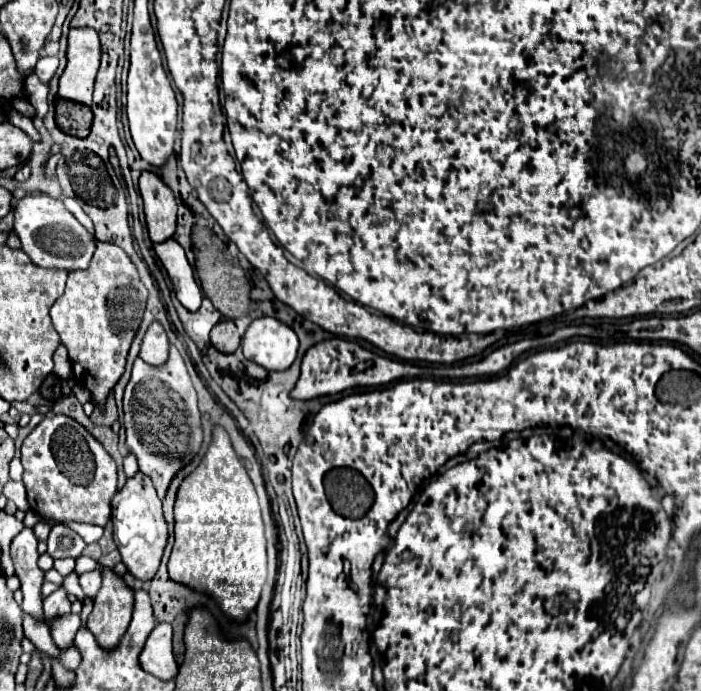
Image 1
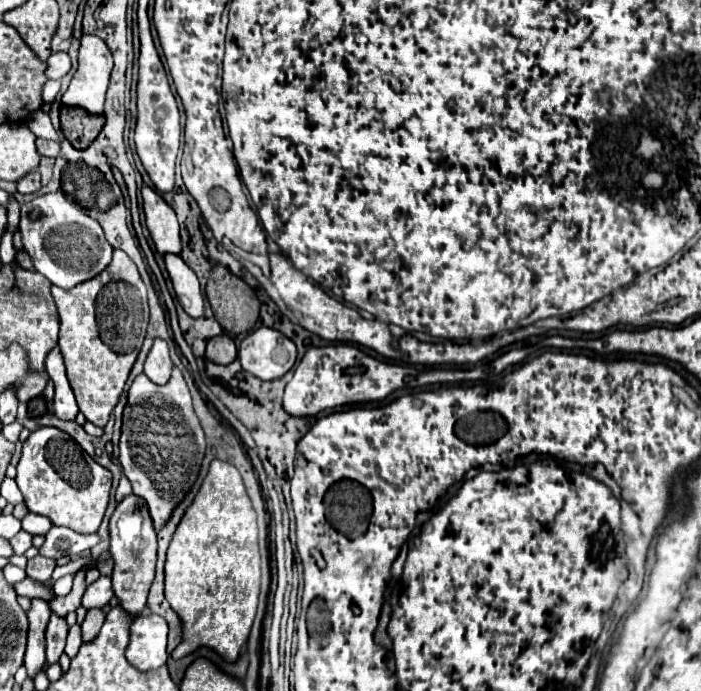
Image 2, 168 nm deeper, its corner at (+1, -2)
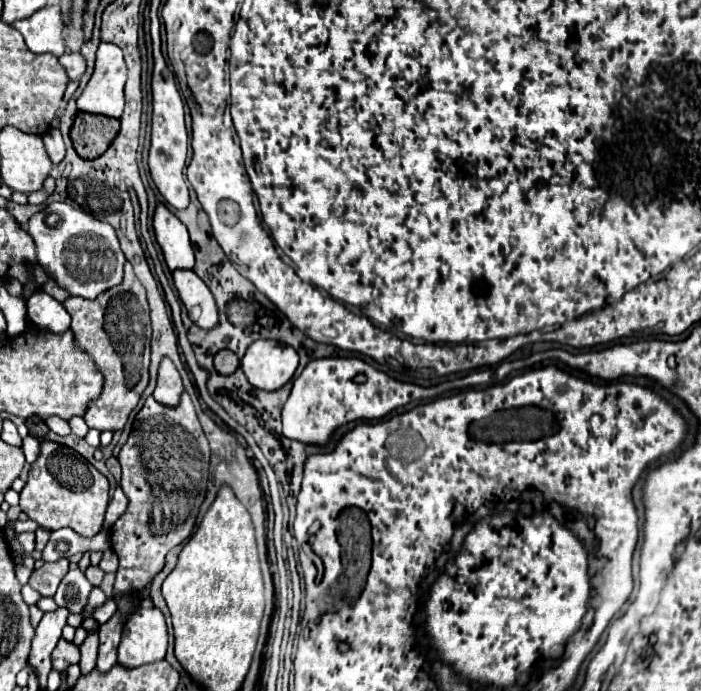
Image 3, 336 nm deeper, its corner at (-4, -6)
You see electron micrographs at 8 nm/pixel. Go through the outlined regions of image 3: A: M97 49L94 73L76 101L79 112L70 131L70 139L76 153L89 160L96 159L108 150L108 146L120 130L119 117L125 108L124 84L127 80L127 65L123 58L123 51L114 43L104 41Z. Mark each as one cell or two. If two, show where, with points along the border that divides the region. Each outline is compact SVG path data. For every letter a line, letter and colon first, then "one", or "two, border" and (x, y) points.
A: two, border (79, 111), (106, 114), (118, 119)

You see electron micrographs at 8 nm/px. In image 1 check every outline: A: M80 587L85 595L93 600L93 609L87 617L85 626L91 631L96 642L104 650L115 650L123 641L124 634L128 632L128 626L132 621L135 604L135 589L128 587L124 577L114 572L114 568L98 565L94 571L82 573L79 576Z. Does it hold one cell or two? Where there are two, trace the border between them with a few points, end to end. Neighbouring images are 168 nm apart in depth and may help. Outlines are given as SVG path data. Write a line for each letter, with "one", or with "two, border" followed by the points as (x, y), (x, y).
A: two, border (97, 567), (101, 577), (101, 584), (93, 599)

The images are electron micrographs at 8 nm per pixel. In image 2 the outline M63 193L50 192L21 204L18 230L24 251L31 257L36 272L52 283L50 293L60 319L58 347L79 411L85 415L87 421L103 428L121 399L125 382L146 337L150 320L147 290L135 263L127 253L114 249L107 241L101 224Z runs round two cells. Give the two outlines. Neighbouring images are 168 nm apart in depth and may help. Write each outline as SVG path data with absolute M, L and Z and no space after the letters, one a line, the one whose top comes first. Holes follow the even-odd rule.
M50 192L21 204L18 230L36 272L52 285L73 289L102 274L111 264L114 248L107 241L101 224L63 193Z
M114 249L111 264L97 278L89 279L73 289L61 289L55 285L50 289L51 297L60 319L58 347L60 347L69 386L73 390L79 411L86 420L98 427L105 427L113 409L121 399L131 369L141 352L143 340L150 320L147 305L147 290L138 269L121 249Z

